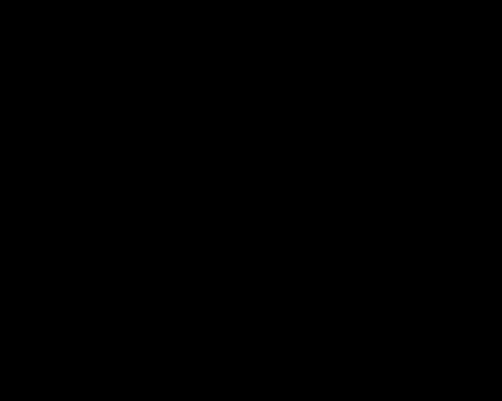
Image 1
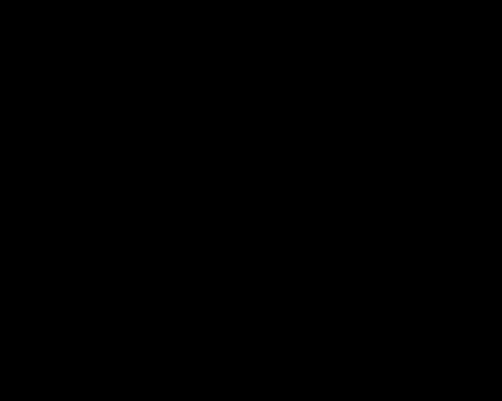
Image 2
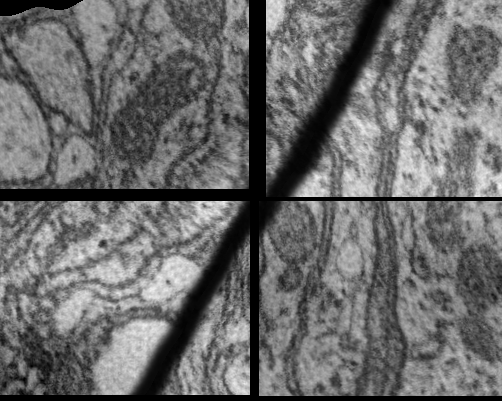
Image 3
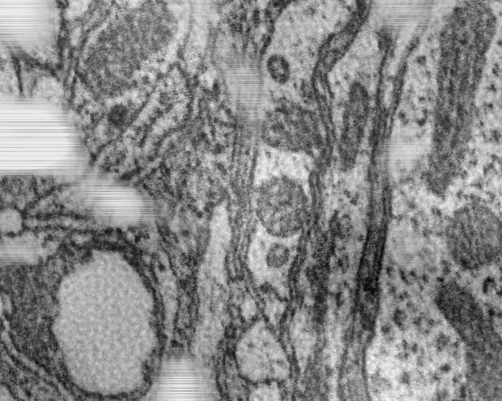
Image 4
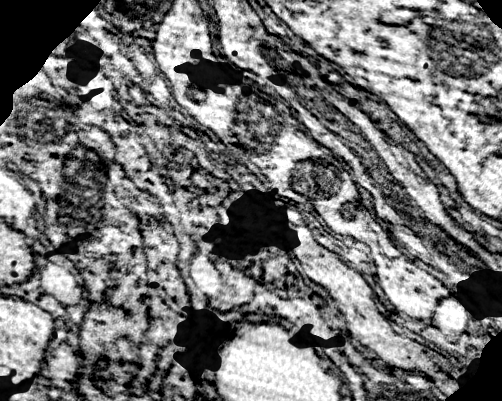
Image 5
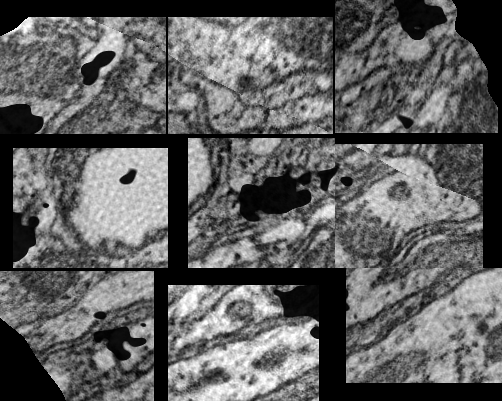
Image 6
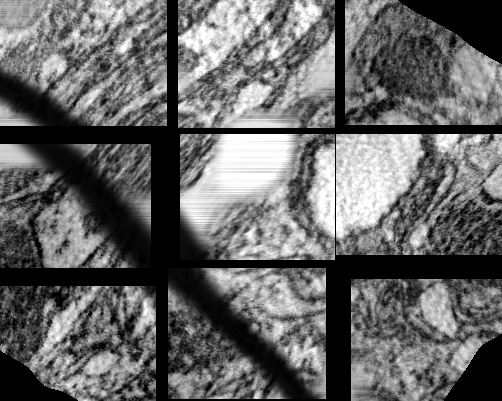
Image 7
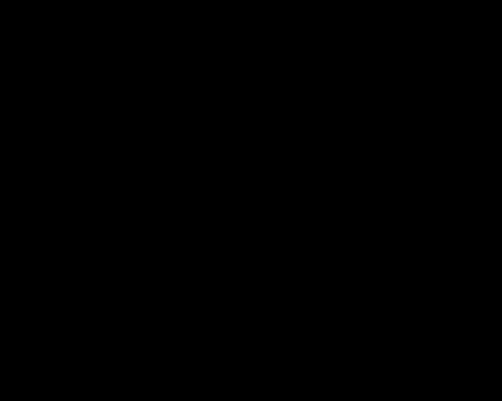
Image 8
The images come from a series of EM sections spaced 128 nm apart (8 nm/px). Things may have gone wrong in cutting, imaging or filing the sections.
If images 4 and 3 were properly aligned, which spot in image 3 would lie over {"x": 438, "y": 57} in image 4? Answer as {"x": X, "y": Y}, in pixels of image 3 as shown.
{"x": 440, "y": 83}

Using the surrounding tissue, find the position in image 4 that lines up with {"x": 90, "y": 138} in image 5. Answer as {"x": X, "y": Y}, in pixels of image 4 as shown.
{"x": 174, "y": 3}

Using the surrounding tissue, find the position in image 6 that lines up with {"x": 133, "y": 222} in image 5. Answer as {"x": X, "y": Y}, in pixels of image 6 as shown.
{"x": 270, "y": 92}

